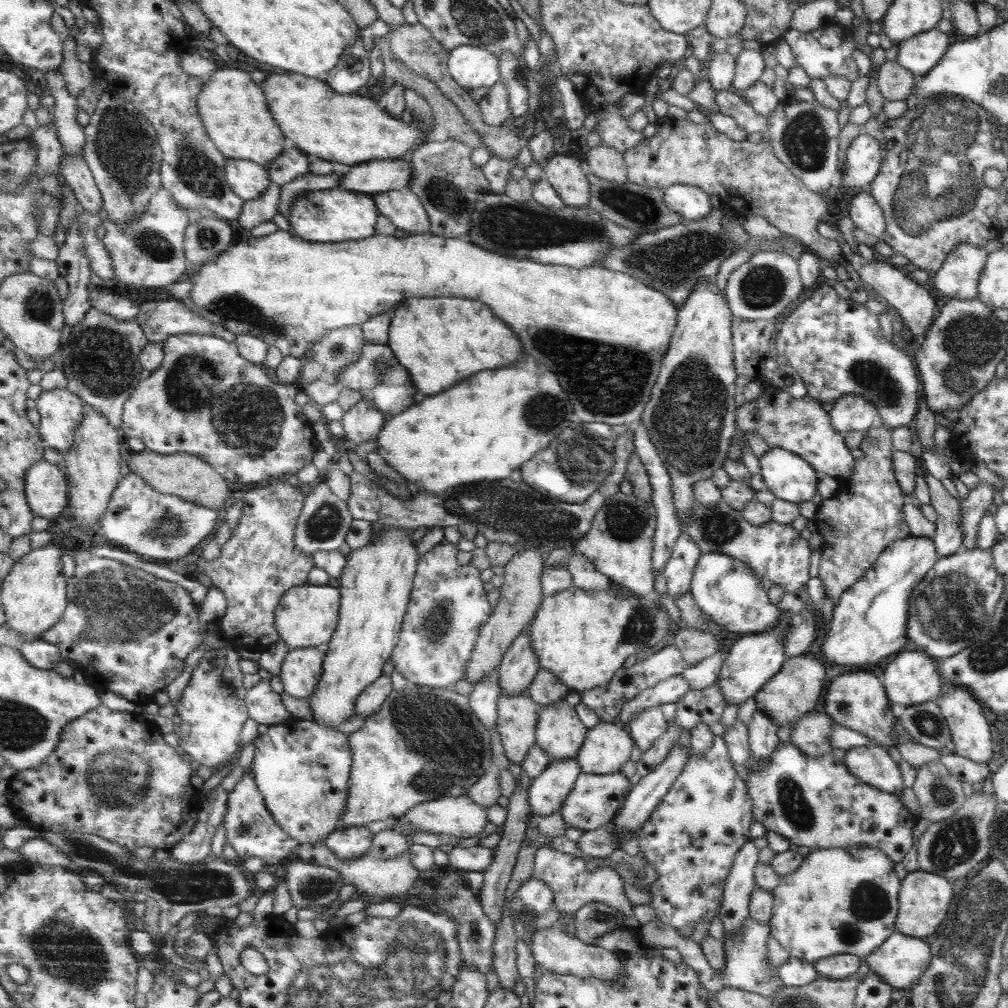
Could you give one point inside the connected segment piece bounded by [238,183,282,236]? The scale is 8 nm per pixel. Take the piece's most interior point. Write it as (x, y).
(265, 208)

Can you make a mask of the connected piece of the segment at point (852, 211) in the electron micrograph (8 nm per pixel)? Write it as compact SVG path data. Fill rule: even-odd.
M860 189L859 192L849 197L847 214L855 227L879 240L885 228L884 219L879 205L866 190Z

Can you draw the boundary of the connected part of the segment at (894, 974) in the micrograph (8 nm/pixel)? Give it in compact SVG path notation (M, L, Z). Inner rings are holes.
M894 931L863 959L869 972L879 975L897 995L900 990L909 989L927 970L931 954L925 940L903 936Z

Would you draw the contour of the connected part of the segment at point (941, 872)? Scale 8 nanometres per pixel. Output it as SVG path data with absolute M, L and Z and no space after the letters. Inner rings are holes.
M985 785L967 795L964 803L948 819L928 823L926 830L914 841L918 869L951 882L976 870L978 865L989 858L989 827L997 801Z

